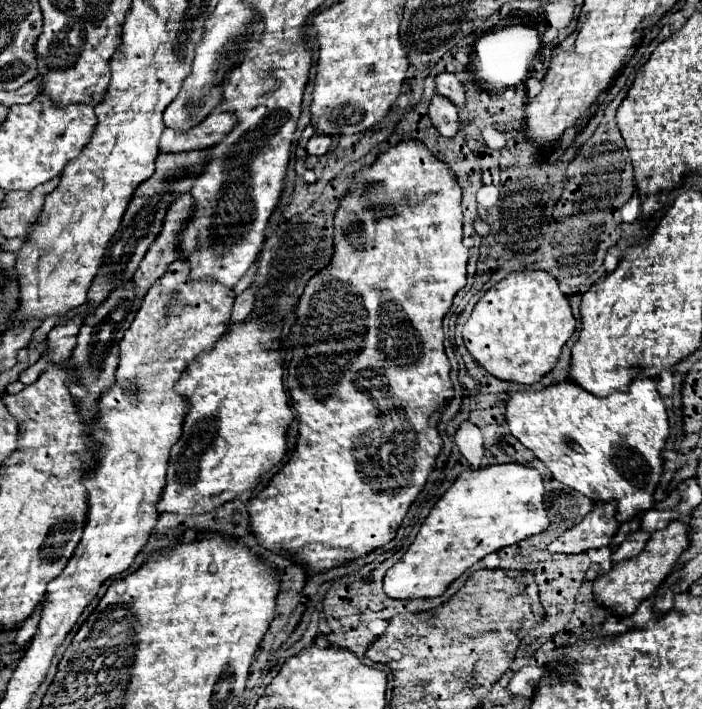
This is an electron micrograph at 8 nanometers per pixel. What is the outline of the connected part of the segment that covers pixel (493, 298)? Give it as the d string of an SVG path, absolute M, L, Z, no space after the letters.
M516 271L504 281L496 283L474 307L470 319L464 325L464 345L468 353L494 377L502 381L514 381L522 385L538 383L550 373L558 361L560 349L574 335L576 319L572 317L566 295L558 289L558 281L546 271Z

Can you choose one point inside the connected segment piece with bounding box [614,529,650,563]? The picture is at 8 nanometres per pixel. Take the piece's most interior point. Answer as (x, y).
(633, 545)

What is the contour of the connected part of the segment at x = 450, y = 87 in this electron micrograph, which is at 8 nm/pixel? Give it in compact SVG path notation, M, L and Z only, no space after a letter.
M440 73L440 75L436 77L436 91L438 91L442 97L450 99L456 107L462 107L462 105L466 103L464 87L462 87L462 83L458 81L458 77L452 75L452 73Z

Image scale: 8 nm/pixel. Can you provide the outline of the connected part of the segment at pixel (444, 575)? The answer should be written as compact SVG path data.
M508 463L464 471L432 507L404 557L388 569L384 593L402 601L440 597L452 581L488 553L542 533L550 525L542 501L544 483L534 467Z

